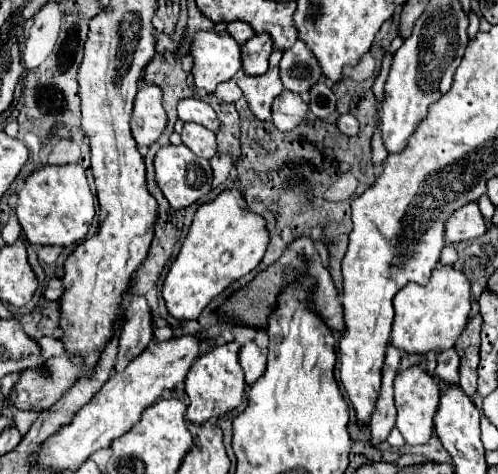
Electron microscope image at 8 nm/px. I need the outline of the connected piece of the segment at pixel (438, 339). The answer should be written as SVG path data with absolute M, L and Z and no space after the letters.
M439 265L427 285L407 283L393 299L395 319L391 341L407 353L429 353L431 349L451 349L465 329L471 313L471 283L463 271L451 265Z

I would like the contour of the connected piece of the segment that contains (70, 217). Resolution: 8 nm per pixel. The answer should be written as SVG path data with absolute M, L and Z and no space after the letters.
M45 165L27 177L15 213L31 245L69 247L85 239L95 215L93 205L95 199L81 165Z

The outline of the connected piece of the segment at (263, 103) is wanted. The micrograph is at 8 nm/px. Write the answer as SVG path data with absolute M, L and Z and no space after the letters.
M269 67L263 75L245 75L241 73L237 79L243 95L247 97L249 109L261 121L271 119L271 103L283 91L283 83L279 77L279 67Z

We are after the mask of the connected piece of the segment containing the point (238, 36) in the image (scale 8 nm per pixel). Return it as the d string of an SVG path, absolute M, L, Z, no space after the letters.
M233 21L233 23L229 23L229 25L227 25L227 33L233 35L235 41L239 41L241 45L243 45L247 39L251 39L251 37L255 35L255 31L253 31L247 23L241 23L241 21Z

